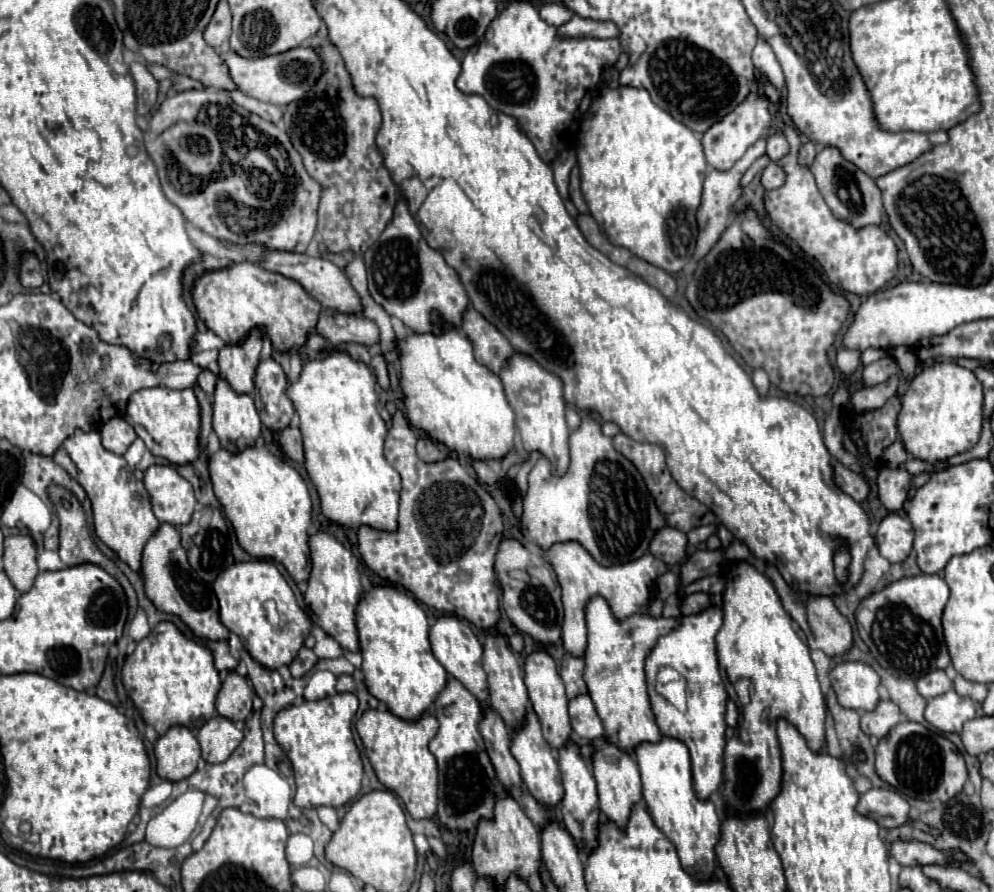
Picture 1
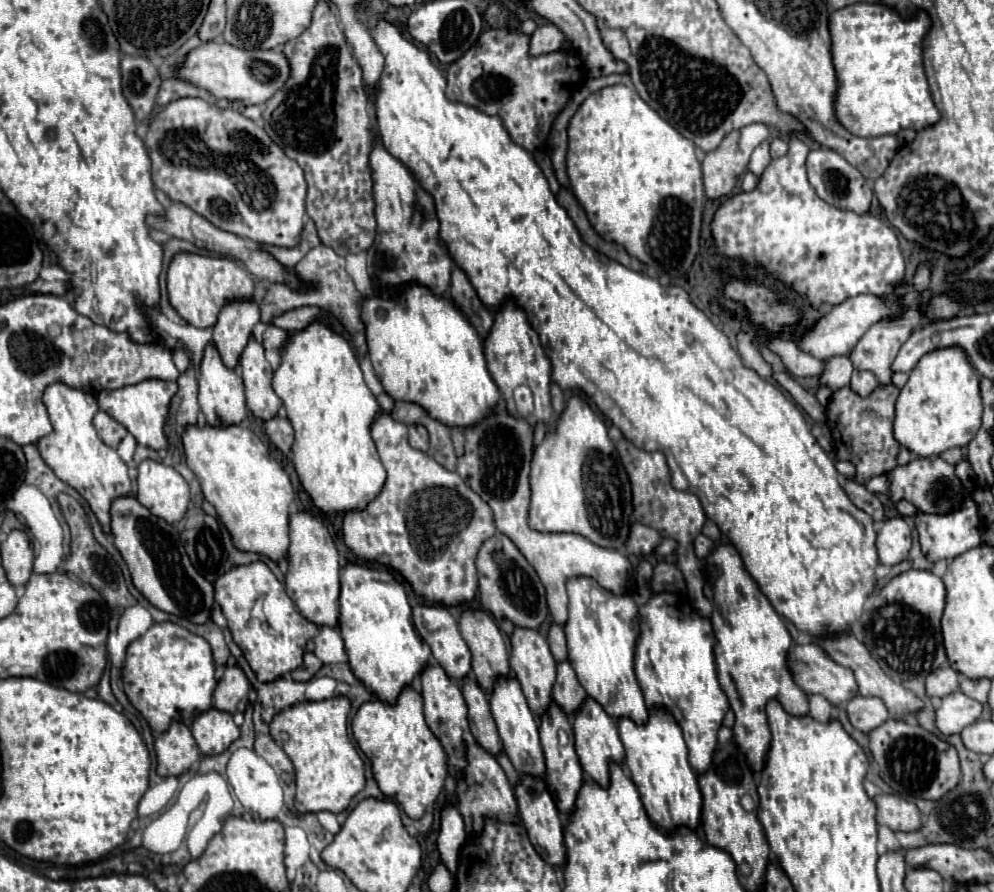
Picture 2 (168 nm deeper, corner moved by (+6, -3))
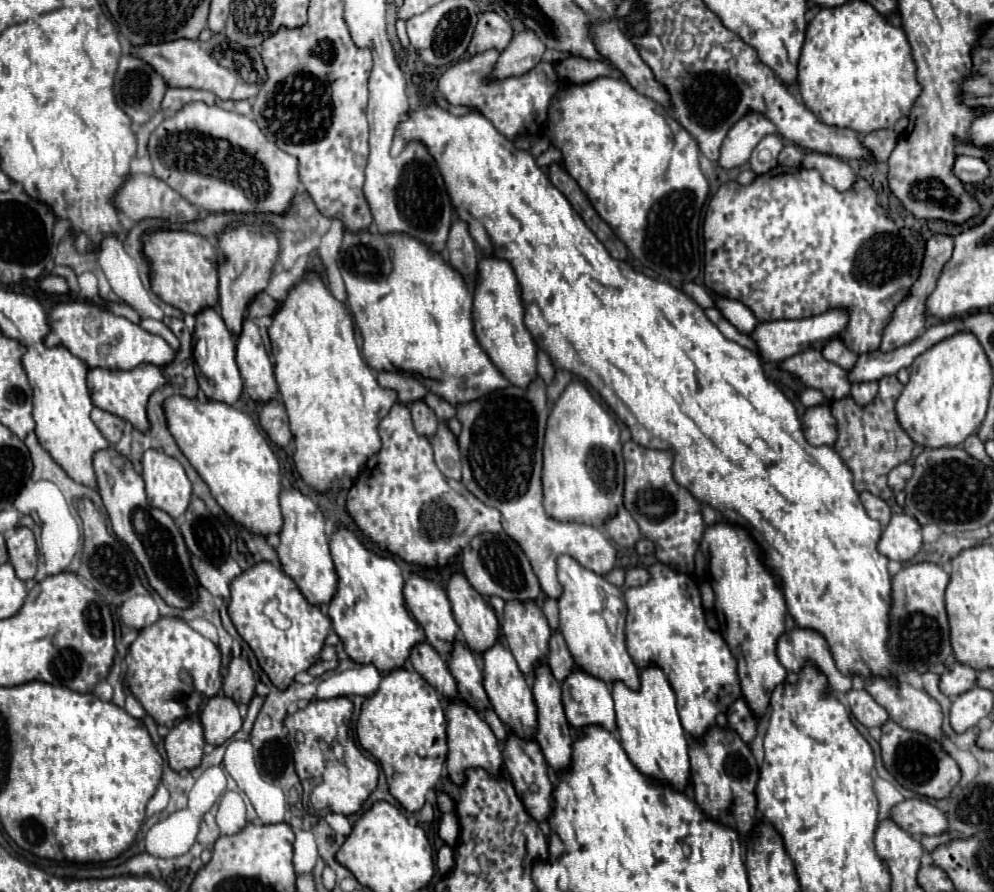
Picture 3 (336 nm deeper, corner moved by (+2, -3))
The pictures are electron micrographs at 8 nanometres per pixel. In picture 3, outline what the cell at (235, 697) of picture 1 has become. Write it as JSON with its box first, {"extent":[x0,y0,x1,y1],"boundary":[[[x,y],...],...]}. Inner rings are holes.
{"extent":[222,657,256,705],"boundary":[[[242,657],[232,659],[228,667],[228,675],[224,679],[224,687],[222,687],[224,695],[230,697],[238,705],[240,703],[248,705],[250,699],[254,697],[254,685],[256,685],[256,679],[248,661]]]}

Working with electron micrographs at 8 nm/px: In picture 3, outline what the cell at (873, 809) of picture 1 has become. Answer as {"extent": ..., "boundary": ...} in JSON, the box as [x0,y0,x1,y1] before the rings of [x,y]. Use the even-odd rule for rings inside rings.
{"extent":[890,799,946,835],"boundary":[[[904,799],[894,805],[890,819],[910,835],[940,835],[946,831],[946,815],[922,799]]]}

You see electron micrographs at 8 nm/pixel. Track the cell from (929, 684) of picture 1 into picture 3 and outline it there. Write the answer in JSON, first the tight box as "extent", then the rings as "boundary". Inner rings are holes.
{"extent":[940,663,976,697],"boundary":[[[952,663],[940,675],[940,691],[948,697],[966,693],[976,685],[976,671],[962,663]]]}

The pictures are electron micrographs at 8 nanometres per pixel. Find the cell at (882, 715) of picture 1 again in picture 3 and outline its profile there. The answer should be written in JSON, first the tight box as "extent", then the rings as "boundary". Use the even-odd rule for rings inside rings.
{"extent":[846,689,888,727],"boundary":[[[852,689],[846,693],[848,705],[852,715],[864,725],[864,727],[882,727],[888,721],[888,713],[882,705],[878,705],[872,695],[864,689]]]}

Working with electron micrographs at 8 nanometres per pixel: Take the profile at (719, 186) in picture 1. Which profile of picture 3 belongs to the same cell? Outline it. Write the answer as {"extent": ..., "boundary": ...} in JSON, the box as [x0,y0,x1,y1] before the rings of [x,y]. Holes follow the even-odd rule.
{"extent":[718,113,776,169],"boundary":[[[748,113],[728,131],[726,139],[722,141],[718,165],[724,169],[734,169],[748,163],[754,147],[766,135],[776,135],[776,125],[760,113]]]}

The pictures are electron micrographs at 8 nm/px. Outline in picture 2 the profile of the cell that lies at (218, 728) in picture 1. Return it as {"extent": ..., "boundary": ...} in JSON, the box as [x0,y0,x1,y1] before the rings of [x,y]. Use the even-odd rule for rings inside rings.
{"extent":[192,707,240,755],"boundary":[[[214,707],[206,713],[200,713],[194,719],[192,733],[204,755],[220,755],[230,747],[232,741],[240,737],[240,731],[232,721],[232,715]]]}

